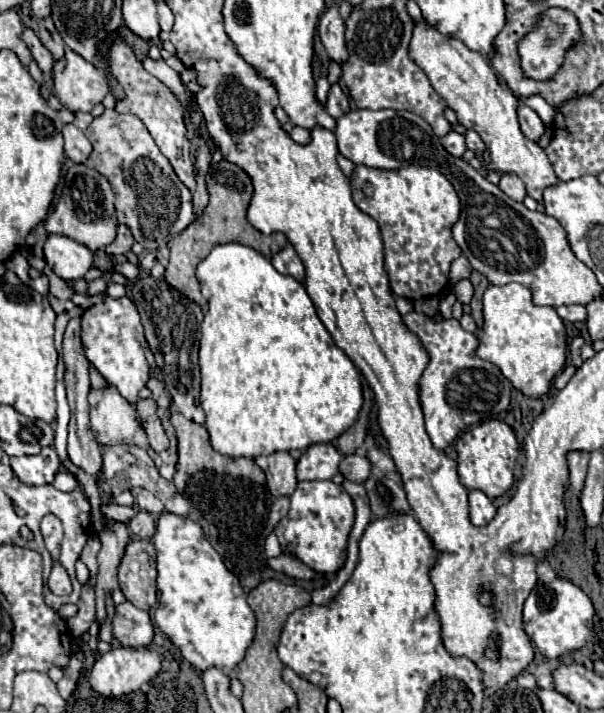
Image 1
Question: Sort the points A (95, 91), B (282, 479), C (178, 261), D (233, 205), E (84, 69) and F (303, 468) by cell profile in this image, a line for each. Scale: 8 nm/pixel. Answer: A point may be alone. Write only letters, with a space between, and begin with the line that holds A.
A E
B
C D
F

